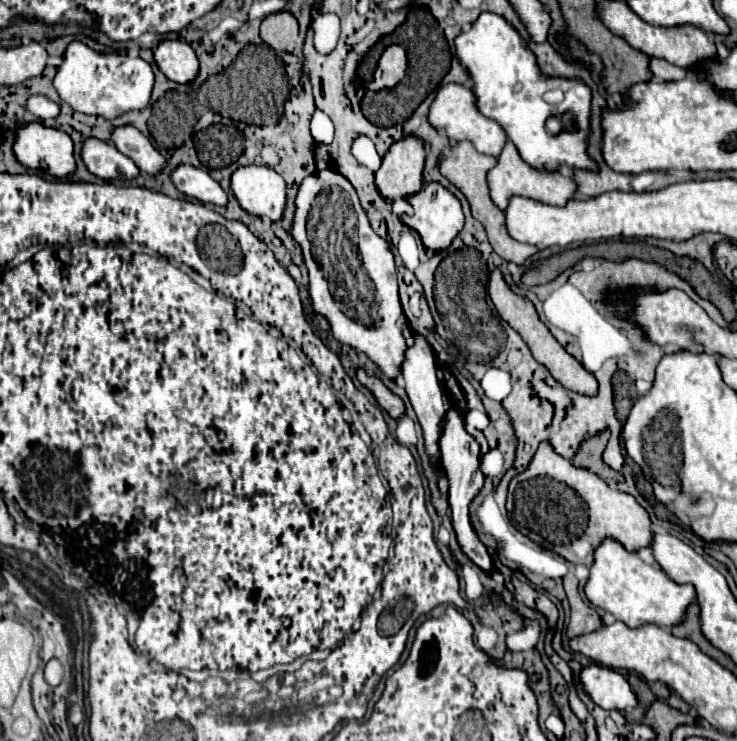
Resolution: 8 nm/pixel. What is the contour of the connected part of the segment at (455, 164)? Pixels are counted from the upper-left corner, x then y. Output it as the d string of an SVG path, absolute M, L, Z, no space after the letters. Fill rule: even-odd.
M469 140L459 142L459 144L451 150L451 156L447 156L447 158L439 164L441 174L443 174L453 186L457 186L457 188L465 194L465 198L469 200L473 218L479 220L479 222L485 226L493 250L495 250L501 258L505 258L507 262L515 262L515 264L521 266L521 264L525 264L533 254L537 254L539 248L529 246L529 244L521 244L521 242L517 242L517 240L513 240L513 238L509 236L509 232L507 232L507 228L505 228L505 212L499 210L499 208L493 204L493 200L491 200L491 196L489 196L489 192L487 192L487 172L489 172L493 166L495 166L495 158L477 152L475 146L473 146Z

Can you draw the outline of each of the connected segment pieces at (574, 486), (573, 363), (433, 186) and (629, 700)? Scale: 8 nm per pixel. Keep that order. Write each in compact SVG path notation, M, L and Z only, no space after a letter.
M549 442L539 444L529 468L513 478L509 488L513 488L511 492L515 496L515 526L573 564L591 566L593 552L605 538L617 540L629 552L651 546L653 532L647 510L631 494L609 488L589 470L575 468Z
M491 270L487 290L489 290L489 296L491 296L491 300L493 300L499 316L501 316L505 322L509 322L509 326L511 326L513 330L517 330L517 332L521 334L521 338L523 338L523 340L527 342L527 346L531 348L533 358L535 358L537 362L541 362L543 366L547 366L547 368L551 370L551 376L553 376L557 382L561 382L561 384L563 384L567 390L571 390L571 392L583 394L583 396L595 396L595 392L599 390L599 384L597 384L595 376L593 376L591 372L587 372L587 370L583 368L583 364L577 362L577 360L553 338L553 334L549 332L549 328L539 320L539 314L537 314L533 302L527 300L525 296L515 294L515 292L507 286L507 282L503 280L501 270Z
M427 182L419 192L407 196L407 202L413 208L413 214L403 214L403 222L407 226L411 226L413 230L417 230L417 234L423 240L423 246L429 250L445 250L449 248L449 244L453 242L453 238L461 232L463 224L465 224L465 216L461 210L461 202L457 196L453 196L445 186L441 186L439 182Z
M591 664L581 672L585 692L605 710L629 710L637 706L637 696L623 674L613 668Z

